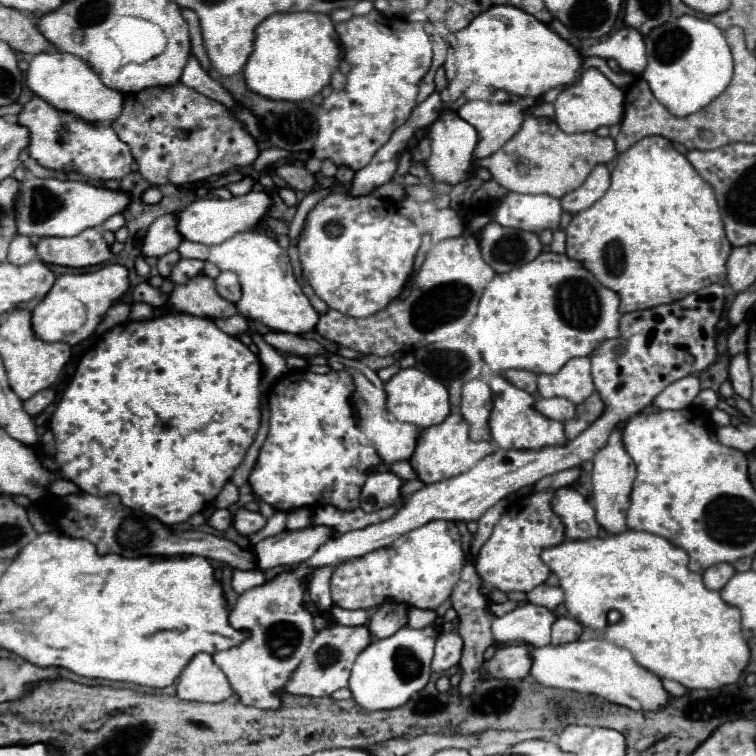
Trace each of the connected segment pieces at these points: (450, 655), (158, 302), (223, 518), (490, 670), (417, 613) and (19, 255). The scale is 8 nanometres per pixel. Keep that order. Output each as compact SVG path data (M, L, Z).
M455 632L441 634L437 638L437 644L435 644L435 656L431 662L431 670L437 674L443 674L451 666L457 666L459 658L461 658L461 648L463 648L463 642Z
M141 282L133 290L133 302L145 302L145 304L151 304L155 308L155 306L165 306L167 296L161 294L157 288L149 286L147 282Z
M215 510L209 518L207 518L207 524L219 532L227 530L231 526L231 514L229 510Z
M509 646L495 650L495 654L481 664L481 674L487 674L491 678L517 680L527 678L529 668L531 668L529 646Z
M407 608L407 616L409 616L411 628L425 628L425 626L435 624L437 620L433 610L419 610L419 608Z
M15 236L11 246L9 246L7 262L21 266L21 264L27 264L27 262L31 262L35 258L37 258L37 250L31 244L31 240L27 236Z

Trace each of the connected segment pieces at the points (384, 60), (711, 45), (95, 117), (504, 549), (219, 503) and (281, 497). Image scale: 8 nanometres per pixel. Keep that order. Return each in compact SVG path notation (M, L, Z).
M377 10L339 22L335 30L351 70L345 88L327 96L319 106L319 134L313 156L319 160L329 158L335 166L361 170L417 106L419 82L431 66L433 50L419 22L385 18Z
M681 16L673 20L675 22L655 28L645 38L649 64L641 78L649 82L653 96L673 116L683 118L705 108L727 88L733 76L733 58L723 30L719 30L713 22L697 16Z
M41 52L37 56L33 56L33 60L29 62L27 68L27 78L25 84L29 86L29 90L47 100L51 106L55 106L57 110L65 110L71 112L87 122L105 122L105 120L115 120L123 108L123 94L117 90L107 88L99 76L77 56L65 54L65 52Z
M535 492L521 500L513 510L505 512L495 524L493 534L483 544L477 556L477 572L485 586L497 588L501 592L531 592L535 586L543 584L549 576L549 568L541 560L541 552L549 546L561 544L565 540L565 528L561 520L551 510L553 492Z
M227 482L227 484L223 486L223 492L219 492L219 496L215 498L213 506L215 506L215 508L227 508L227 506L235 504L235 502L237 502L237 498L239 498L237 486L235 486L235 484L231 484L231 482Z
M291 370L285 374L269 394L269 434L259 450L257 464L249 476L253 492L271 504L275 510L289 512L295 508L313 508L333 504L339 510L353 510L359 506L359 492L363 480L369 476L369 468L381 464L373 444L363 436L361 428L355 424L355 410L365 416L365 404L351 402L355 392L353 380L347 372L299 372Z

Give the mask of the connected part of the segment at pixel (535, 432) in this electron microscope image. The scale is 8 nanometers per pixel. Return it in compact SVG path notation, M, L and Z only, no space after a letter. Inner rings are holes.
M493 376L489 380L491 392L493 392L493 412L489 418L489 428L491 428L491 438L495 446L503 450L541 450L547 446L563 446L567 444L563 424L557 420L549 420L543 414L539 414L533 408L533 396L529 392L523 392L515 388L511 382L507 382L503 376Z

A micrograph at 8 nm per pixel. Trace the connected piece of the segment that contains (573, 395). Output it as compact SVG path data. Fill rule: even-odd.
M571 358L557 374L539 374L537 380L537 392L543 398L561 396L573 404L581 404L593 390L589 358Z

